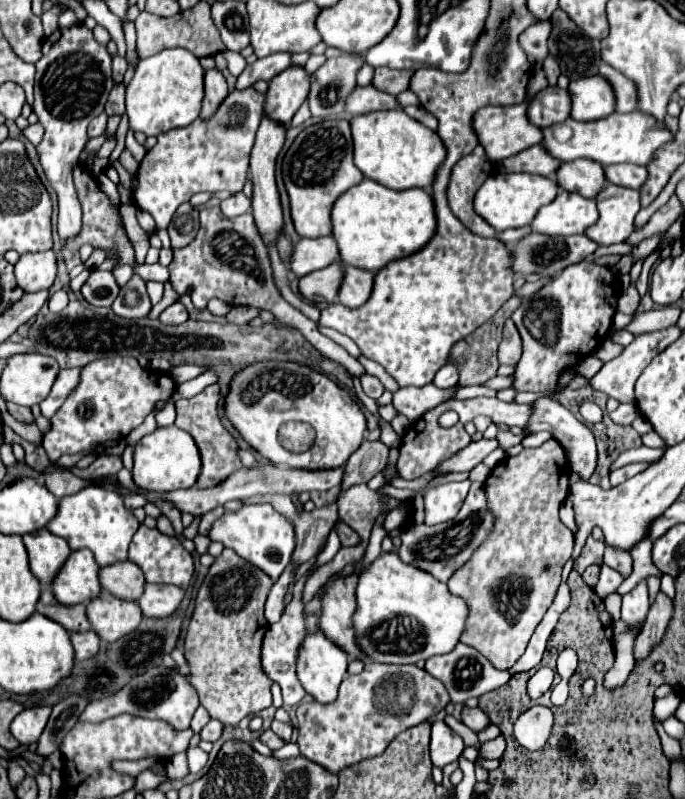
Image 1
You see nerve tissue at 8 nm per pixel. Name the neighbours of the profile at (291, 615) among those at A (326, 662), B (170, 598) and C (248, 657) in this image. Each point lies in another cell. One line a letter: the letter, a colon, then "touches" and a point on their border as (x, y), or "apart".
A: touches (296, 666)
B: apart
C: touches (260, 656)

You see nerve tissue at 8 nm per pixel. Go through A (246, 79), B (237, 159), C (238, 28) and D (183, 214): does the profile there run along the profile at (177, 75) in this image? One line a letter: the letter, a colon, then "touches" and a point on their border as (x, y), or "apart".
A: apart
B: touches (178, 126)
C: apart
D: apart

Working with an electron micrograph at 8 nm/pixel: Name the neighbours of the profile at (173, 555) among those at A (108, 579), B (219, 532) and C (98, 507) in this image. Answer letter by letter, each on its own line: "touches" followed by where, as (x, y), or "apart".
A: touches (139, 567)
B: apart
C: touches (130, 541)

